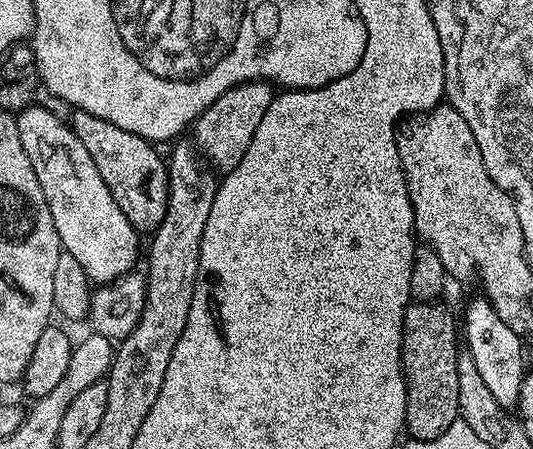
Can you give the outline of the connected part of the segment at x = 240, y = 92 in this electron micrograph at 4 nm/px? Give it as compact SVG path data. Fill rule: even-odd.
M263 80L243 82L222 92L222 96L218 96L218 100L200 114L194 123L194 145L209 167L227 172L235 168L242 156L246 156L246 148L250 148L254 132L258 132L258 124L262 124L262 116L266 116L273 97L274 90L269 83Z

